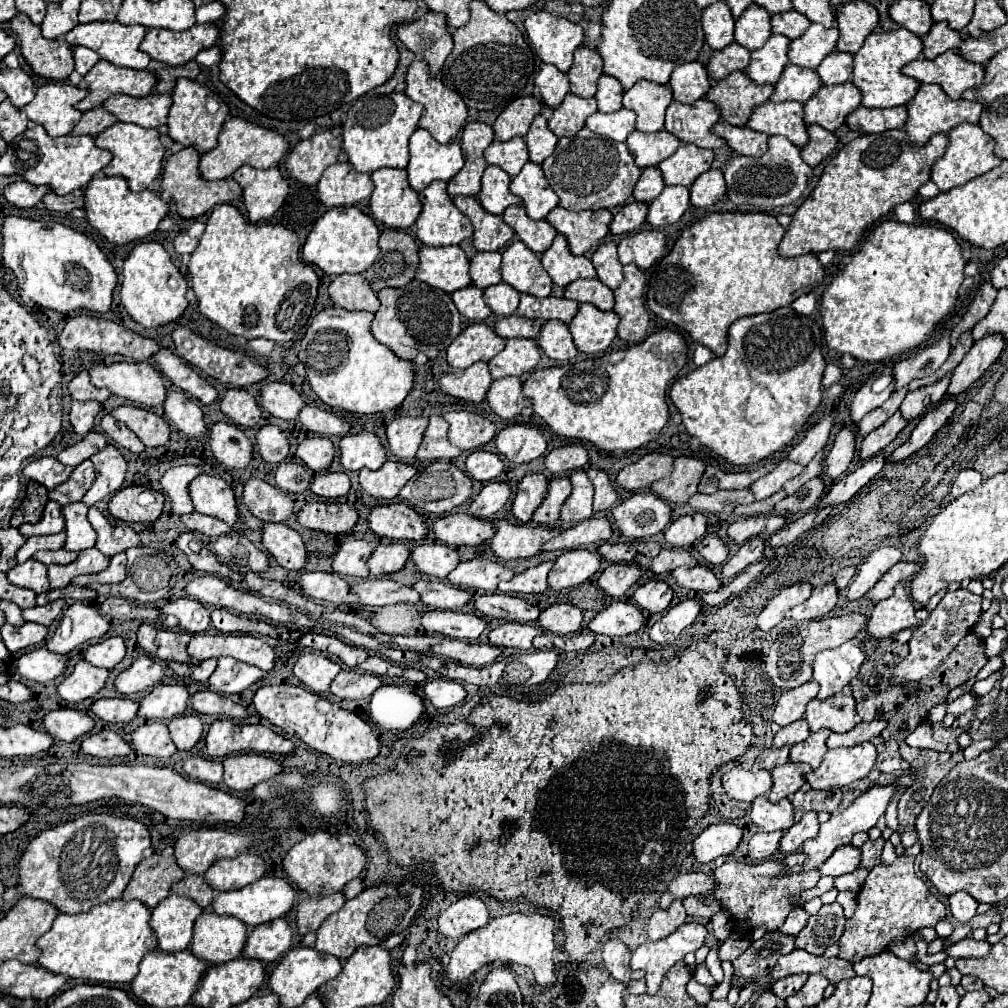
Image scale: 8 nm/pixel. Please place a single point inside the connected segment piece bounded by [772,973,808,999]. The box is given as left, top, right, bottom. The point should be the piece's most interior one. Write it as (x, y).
(784, 988)

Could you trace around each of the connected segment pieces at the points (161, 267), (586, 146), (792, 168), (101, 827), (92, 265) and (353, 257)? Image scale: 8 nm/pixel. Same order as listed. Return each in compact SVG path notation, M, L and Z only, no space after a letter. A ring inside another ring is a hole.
M148 241L148 243L138 243L124 259L124 271L122 271L124 279L120 285L120 301L124 305L124 309L128 311L128 315L138 321L144 327L158 327L170 321L176 321L188 301L186 301L186 279L180 275L180 271L176 269L176 265L172 263L168 251L156 243L156 241Z
M588 127L578 131L576 137L562 137L556 151L542 163L542 169L560 197L560 207L570 211L616 209L626 205L632 197L634 183L638 183L638 175L642 173L626 143L614 143L612 139L594 135Z
M770 137L768 141L770 149L762 157L734 157L726 163L724 177L732 203L750 203L762 209L772 209L794 203L806 191L812 177L812 167L802 161L800 149L794 147L794 143L790 143L786 137Z
M88 813L30 841L18 865L20 885L28 897L54 903L60 913L88 911L122 897L146 847L150 847L150 831L144 823L110 813Z
M8 215L2 225L2 259L18 279L20 289L38 305L68 315L74 309L104 313L112 305L116 273L94 239L84 233L60 227L46 227L44 221Z
M334 207L326 211L312 227L304 249L302 259L320 267L328 275L342 275L342 273L364 273L380 255L378 247L380 229L376 221L360 211L358 207Z

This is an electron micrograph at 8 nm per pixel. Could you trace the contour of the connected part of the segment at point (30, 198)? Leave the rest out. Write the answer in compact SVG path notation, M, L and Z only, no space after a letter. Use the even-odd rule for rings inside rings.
M18 179L10 187L6 187L2 193L6 201L16 207L34 207L48 191L50 187L30 187L30 183L24 183L24 179Z

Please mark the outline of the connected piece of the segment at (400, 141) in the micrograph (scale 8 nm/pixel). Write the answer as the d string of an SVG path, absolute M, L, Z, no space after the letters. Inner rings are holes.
M374 91L358 97L348 111L348 119L342 125L342 139L344 139L344 153L352 167L360 173L372 173L382 167L396 167L406 169L410 161L410 151L406 151L406 143L410 135L418 127L418 119L422 117L422 105L406 99L406 93L390 93L378 95Z

